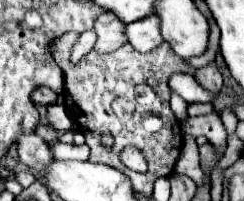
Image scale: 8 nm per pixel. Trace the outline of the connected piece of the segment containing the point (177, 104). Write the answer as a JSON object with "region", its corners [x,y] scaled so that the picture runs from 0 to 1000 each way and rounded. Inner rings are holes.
{"region":[[[701,458],[701,547],[709,547],[709,567],[725,577],[734,607],[758,607],[758,587],[766,587],[766,547],[758,537],[766,537],[766,507],[734,468]]]}

